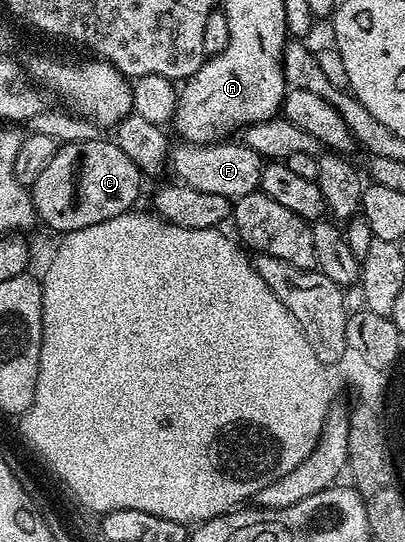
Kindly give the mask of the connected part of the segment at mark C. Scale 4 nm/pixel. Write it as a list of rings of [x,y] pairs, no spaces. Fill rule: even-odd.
[[[100,138],[93,141],[73,141],[71,143],[60,143],[55,149],[53,158],[49,160],[49,166],[45,166],[45,170],[41,170],[41,174],[37,174],[34,184],[30,185],[29,191],[31,200],[35,204],[35,214],[40,221],[43,220],[52,228],[53,231],[59,232],[58,234],[66,234],[69,232],[76,232],[85,226],[93,226],[102,220],[109,218],[117,218],[122,212],[130,212],[136,207],[135,199],[139,196],[139,180],[141,181],[141,173],[139,167],[129,158],[129,154],[125,154],[117,147],[110,139]]]

